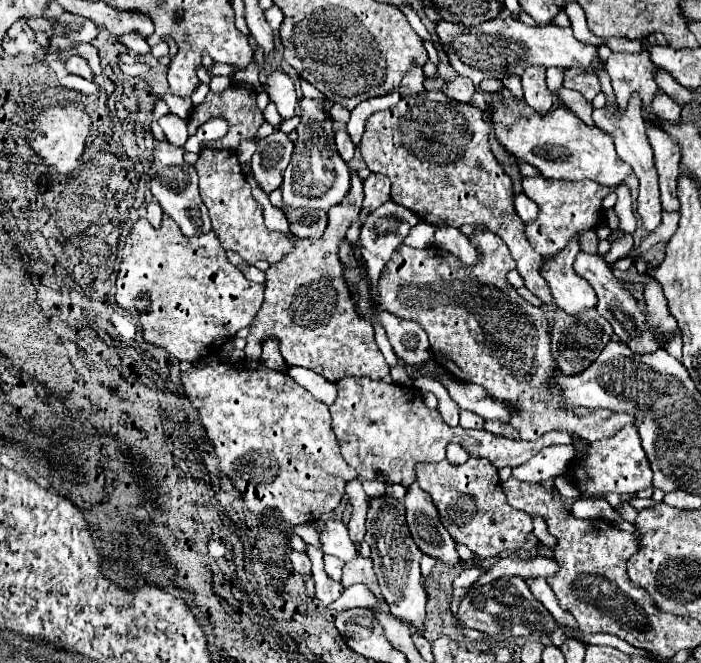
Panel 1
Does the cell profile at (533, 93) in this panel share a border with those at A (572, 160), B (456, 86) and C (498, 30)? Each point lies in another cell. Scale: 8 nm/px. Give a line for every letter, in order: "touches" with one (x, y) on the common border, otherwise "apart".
A: touches (539, 113)
B: apart
C: touches (532, 66)

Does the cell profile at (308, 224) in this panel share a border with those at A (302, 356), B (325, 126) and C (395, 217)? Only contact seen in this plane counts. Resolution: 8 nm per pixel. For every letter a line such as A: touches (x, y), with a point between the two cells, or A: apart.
A: touches (291, 230)
B: touches (300, 207)
C: apart

